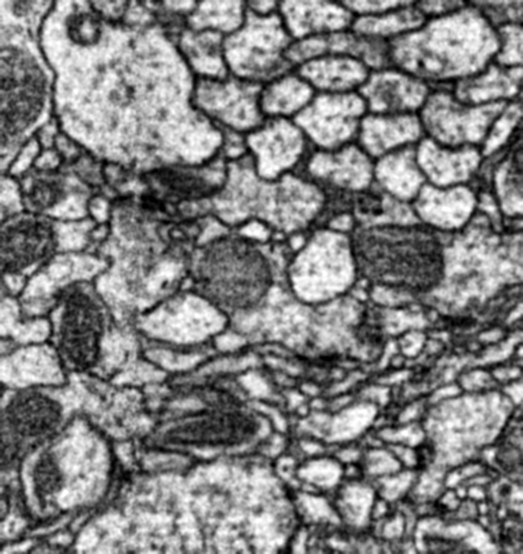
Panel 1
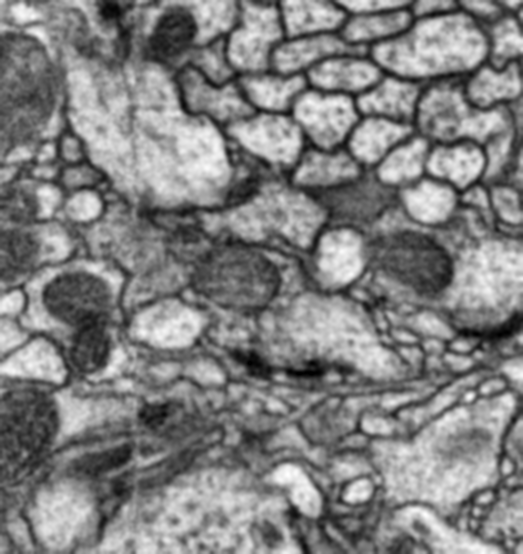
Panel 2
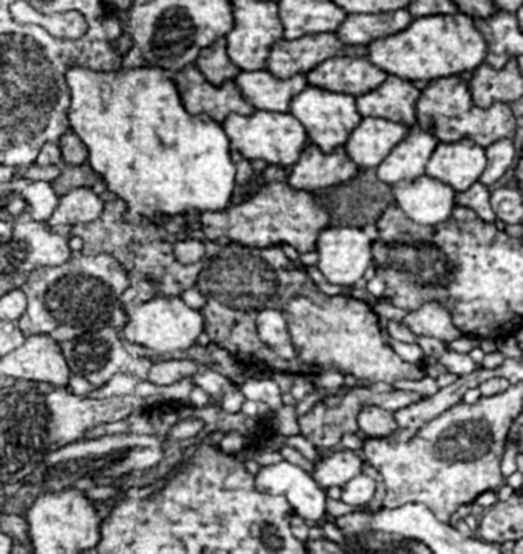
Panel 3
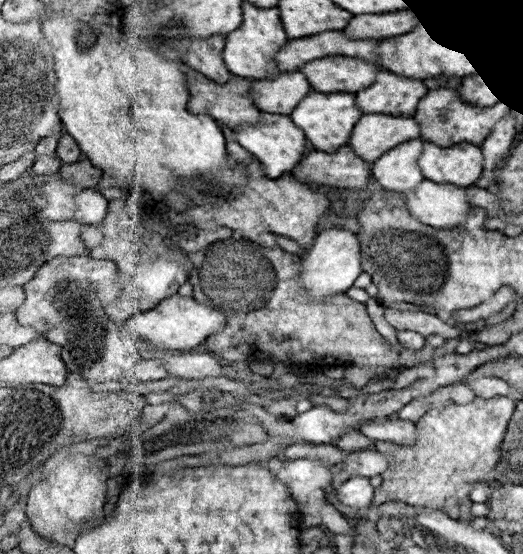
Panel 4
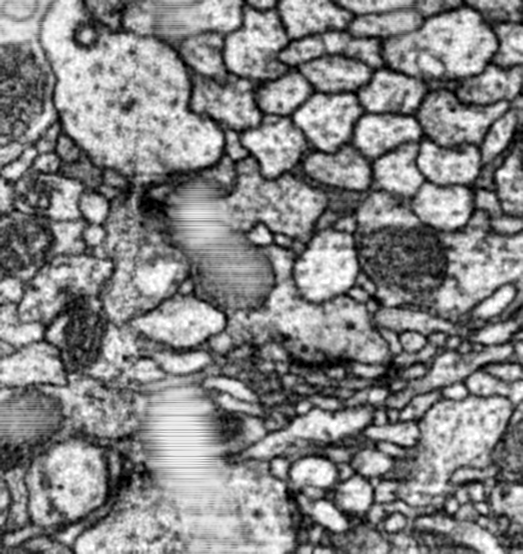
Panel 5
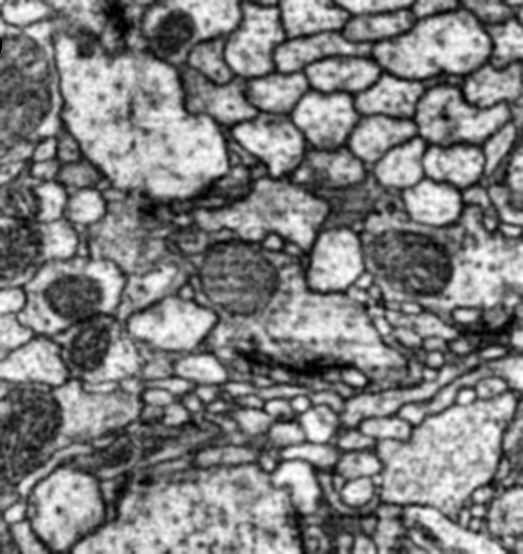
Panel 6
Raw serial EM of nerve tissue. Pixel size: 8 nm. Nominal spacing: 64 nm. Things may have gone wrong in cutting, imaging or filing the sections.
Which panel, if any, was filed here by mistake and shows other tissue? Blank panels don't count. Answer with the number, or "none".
none

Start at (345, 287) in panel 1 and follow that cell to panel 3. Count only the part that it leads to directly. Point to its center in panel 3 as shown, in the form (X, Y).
(345, 253)

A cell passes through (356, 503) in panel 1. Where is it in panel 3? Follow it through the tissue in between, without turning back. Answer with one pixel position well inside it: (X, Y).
(359, 491)

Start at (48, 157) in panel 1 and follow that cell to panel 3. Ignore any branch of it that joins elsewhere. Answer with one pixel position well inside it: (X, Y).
(36, 174)

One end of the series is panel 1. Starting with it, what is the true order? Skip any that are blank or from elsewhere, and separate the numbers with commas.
1, 5, 4, 6, 2, 3

